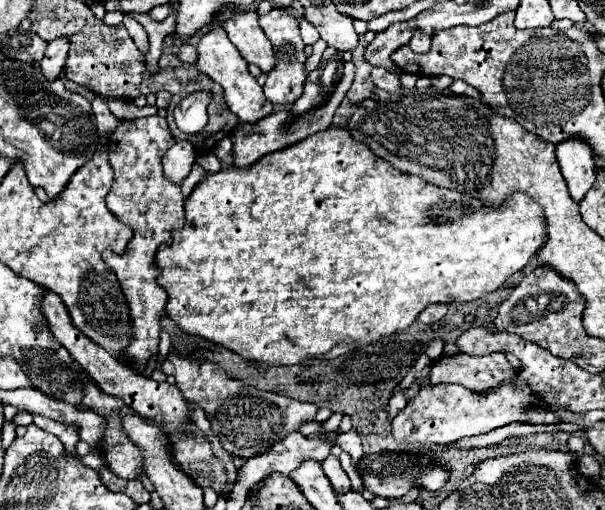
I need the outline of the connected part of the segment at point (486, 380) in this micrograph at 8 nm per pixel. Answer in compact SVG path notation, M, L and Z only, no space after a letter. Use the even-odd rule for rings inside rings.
M443 354L429 370L429 382L455 382L473 392L487 392L503 382L511 384L515 370L505 354L469 356L469 354Z

